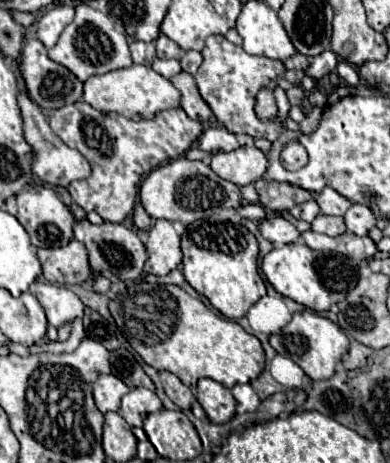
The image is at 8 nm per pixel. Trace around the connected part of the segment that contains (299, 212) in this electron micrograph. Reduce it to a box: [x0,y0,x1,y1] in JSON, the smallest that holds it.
[290,200,320,222]

